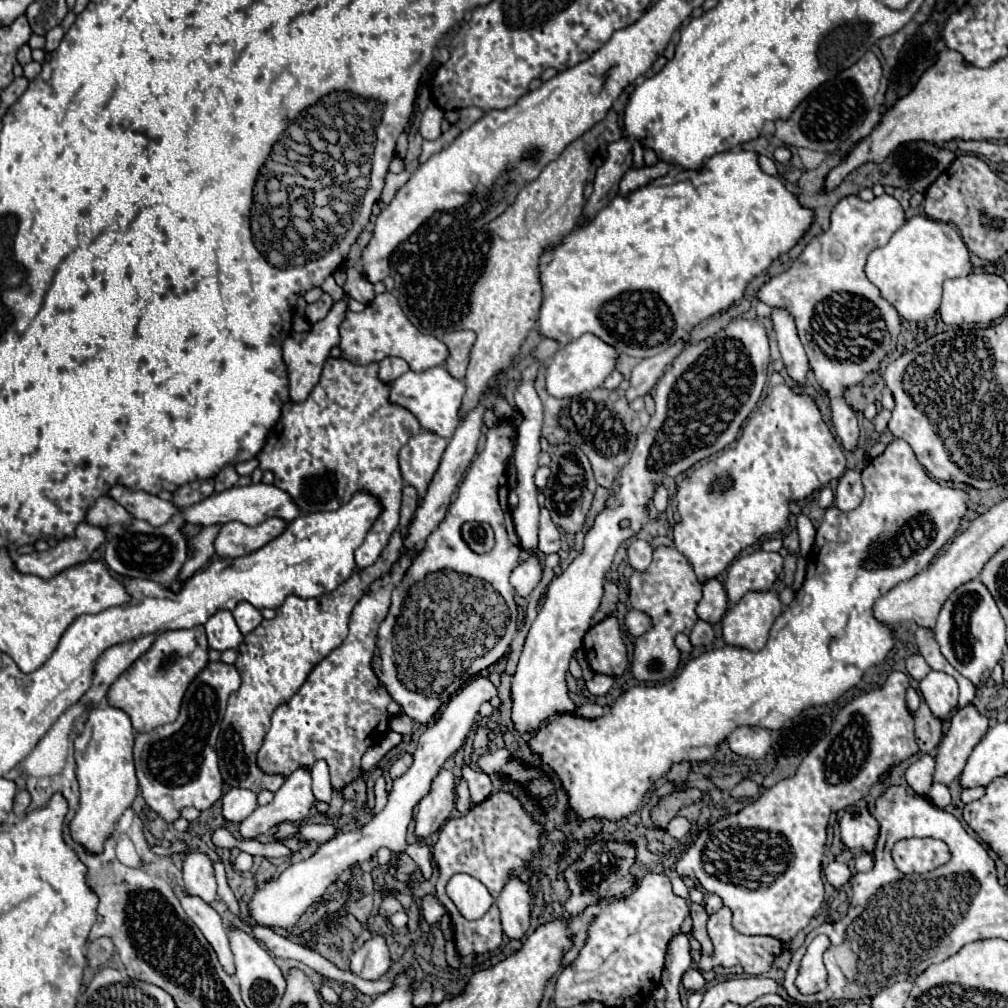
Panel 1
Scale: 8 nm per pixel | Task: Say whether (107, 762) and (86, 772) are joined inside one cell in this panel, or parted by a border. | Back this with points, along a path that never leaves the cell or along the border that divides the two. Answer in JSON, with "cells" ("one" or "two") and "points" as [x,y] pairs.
{"cells":"one","points":[[98,771]]}

